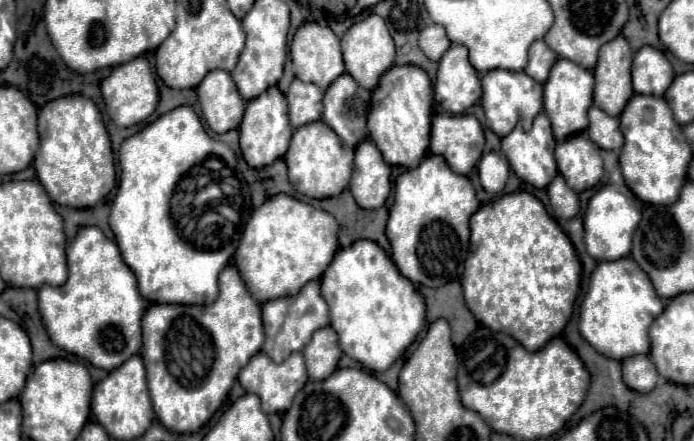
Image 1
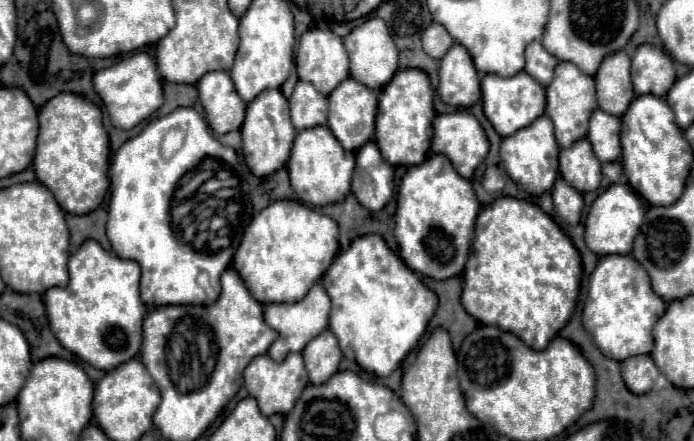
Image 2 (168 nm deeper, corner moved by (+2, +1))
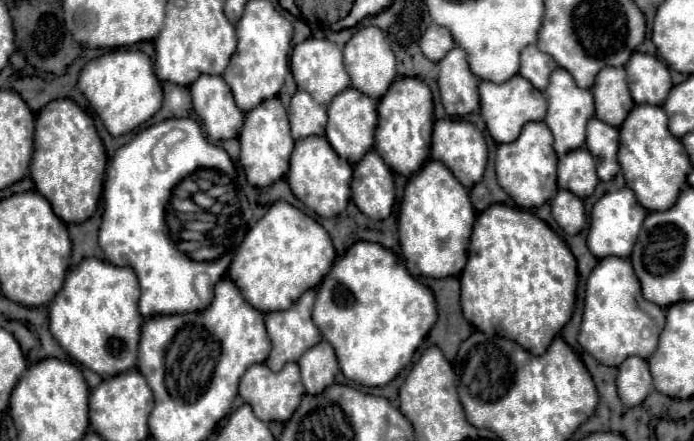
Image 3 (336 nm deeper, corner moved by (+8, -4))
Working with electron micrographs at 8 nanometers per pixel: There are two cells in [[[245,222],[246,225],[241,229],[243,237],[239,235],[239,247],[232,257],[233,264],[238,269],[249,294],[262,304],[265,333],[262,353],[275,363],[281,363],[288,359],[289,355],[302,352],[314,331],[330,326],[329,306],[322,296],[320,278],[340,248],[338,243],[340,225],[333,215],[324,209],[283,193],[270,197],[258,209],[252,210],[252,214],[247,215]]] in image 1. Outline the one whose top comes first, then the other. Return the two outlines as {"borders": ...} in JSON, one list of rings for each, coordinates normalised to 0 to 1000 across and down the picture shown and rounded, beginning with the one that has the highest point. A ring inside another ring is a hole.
{"borders":[[[[414,440],[389,447],[353,503],[334,590],[359,667],[376,689],[432,667],[442,642],[461,635],[490,562],[490,510],[480,488]]],[[[461,635],[442,642],[434,655],[432,667],[379,687],[378,730],[382,755],[378,800],[382,800],[396,823],[405,823],[422,800],[435,798],[452,751],[476,739],[474,694],[464,671]]]]}

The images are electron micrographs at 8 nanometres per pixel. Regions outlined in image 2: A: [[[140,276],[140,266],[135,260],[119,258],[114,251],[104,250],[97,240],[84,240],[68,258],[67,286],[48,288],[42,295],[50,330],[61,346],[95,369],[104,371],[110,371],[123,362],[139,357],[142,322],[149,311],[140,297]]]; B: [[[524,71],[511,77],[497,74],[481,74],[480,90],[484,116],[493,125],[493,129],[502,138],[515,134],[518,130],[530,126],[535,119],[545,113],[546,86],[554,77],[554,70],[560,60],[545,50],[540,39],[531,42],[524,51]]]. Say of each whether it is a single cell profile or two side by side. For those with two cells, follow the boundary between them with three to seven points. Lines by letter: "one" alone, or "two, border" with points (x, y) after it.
A: one
B: two, border (523, 71), (526, 71), (545, 87)

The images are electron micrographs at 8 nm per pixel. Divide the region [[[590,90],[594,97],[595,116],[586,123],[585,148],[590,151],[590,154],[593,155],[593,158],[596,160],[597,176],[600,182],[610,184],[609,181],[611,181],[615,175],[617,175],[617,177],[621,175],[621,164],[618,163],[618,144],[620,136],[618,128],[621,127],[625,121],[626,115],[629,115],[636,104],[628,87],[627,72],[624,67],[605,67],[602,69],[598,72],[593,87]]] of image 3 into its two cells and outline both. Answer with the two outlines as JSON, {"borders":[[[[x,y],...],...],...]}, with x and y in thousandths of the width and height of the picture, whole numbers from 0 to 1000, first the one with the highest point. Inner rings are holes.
{"borders":[[[[872,152],[862,163],[852,204],[857,263],[880,288],[892,290],[916,238],[905,197],[899,152]]],[[[860,263],[844,279],[843,336],[859,363],[865,413],[879,417],[886,397],[895,397],[895,372],[890,370],[892,308],[890,290],[869,279]]]]}

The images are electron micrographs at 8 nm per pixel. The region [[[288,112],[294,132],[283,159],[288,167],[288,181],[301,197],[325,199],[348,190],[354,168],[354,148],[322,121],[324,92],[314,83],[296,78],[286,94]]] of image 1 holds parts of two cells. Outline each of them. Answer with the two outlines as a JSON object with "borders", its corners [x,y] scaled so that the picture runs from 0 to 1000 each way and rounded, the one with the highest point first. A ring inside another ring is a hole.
{"borders":[[[[427,177],[419,186],[412,222],[424,293],[464,272],[467,209],[458,193]]],[[[464,272],[424,293],[408,361],[415,379],[415,410],[434,447],[461,454],[486,447],[501,431],[510,381],[510,336],[493,322]]]]}

